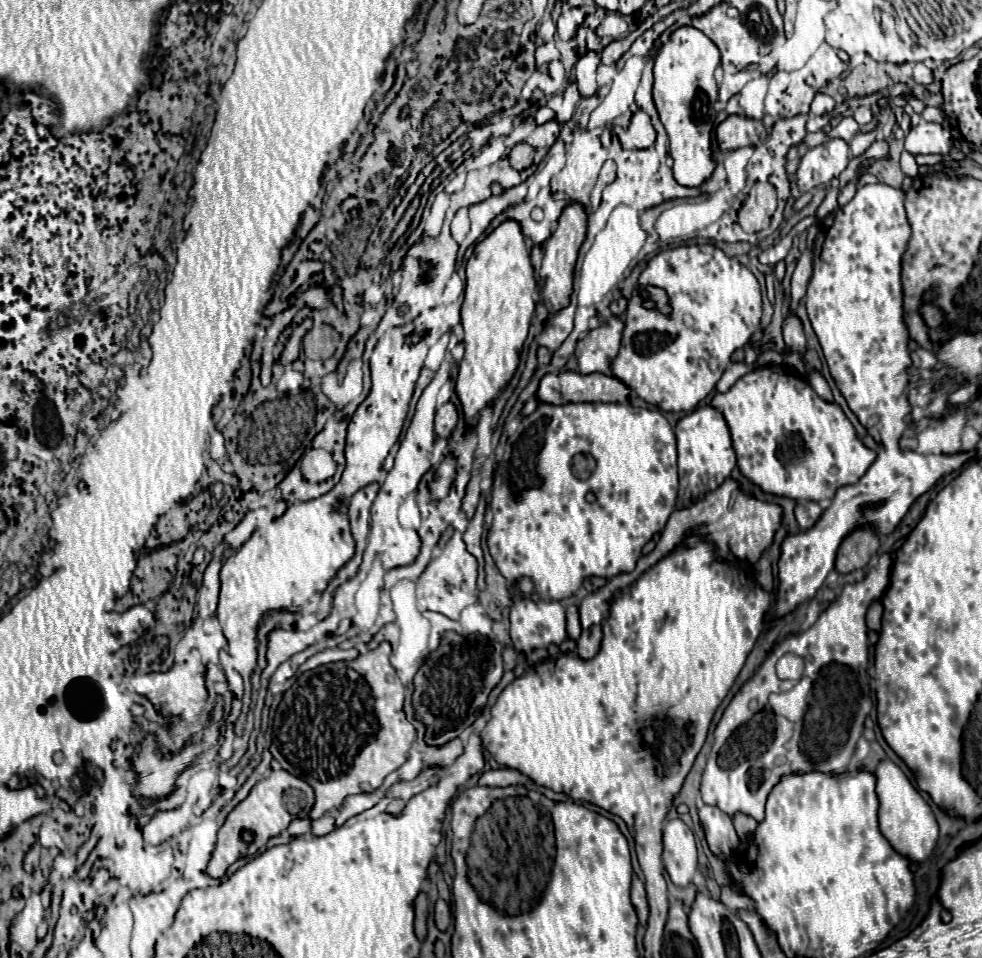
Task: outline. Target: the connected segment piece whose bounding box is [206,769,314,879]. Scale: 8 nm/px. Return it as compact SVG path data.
M284 769L274 771L268 779L256 783L250 795L240 805L236 805L234 811L226 817L226 823L218 831L218 843L206 867L206 873L214 879L222 879L226 875L226 869L234 861L254 855L260 847L268 843L268 839L280 835L290 825L290 821L308 819L312 807L314 807L314 791L306 781L286 773Z

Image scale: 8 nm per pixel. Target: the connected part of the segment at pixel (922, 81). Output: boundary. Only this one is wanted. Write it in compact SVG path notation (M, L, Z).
M916 63L916 67L914 67L914 81L918 85L926 87L926 85L930 85L934 81L934 75L932 75L932 71L924 63Z

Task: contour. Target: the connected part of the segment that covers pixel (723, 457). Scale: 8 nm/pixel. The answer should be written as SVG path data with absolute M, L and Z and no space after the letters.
M704 405L684 415L676 423L676 439L678 439L678 507L692 505L694 499L702 499L702 493L708 489L716 489L736 467L736 451L732 447L732 437L728 425L720 411L712 405Z

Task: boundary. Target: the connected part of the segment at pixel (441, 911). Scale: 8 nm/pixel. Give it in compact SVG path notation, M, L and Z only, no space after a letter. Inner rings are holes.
M438 899L438 901L436 901L434 919L436 919L436 927L438 927L440 931L446 931L446 929L448 929L448 925L450 925L452 917L450 917L450 909L448 909L446 901L442 901L442 899Z

